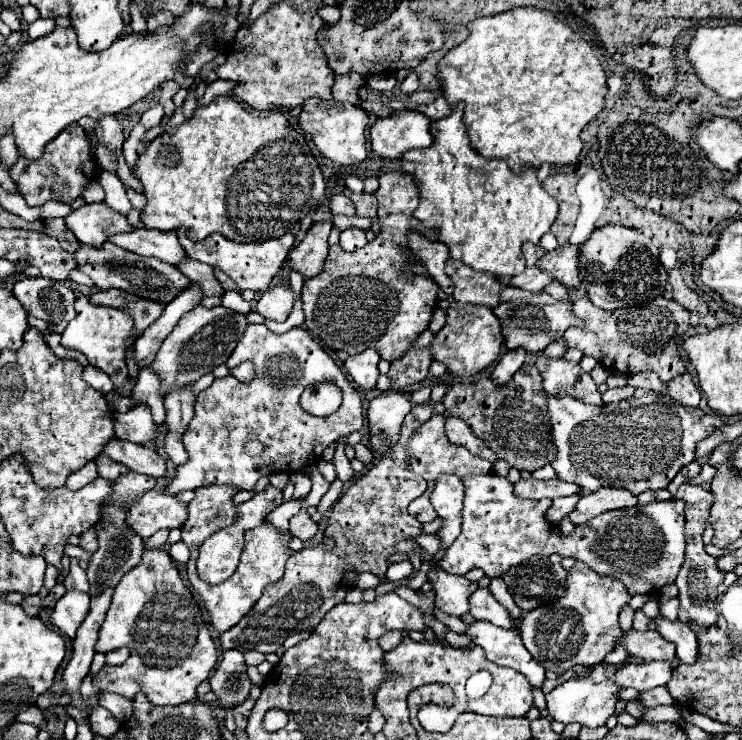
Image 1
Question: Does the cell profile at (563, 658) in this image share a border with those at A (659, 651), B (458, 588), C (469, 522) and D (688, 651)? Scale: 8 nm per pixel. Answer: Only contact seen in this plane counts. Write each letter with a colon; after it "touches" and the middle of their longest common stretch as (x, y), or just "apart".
A: touches (618, 638)
B: apart
C: touches (606, 575)
D: apart

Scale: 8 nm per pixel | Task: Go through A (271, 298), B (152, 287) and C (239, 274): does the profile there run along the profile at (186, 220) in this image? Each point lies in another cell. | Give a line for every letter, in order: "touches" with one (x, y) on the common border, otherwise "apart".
A: apart
B: apart
C: touches (232, 239)

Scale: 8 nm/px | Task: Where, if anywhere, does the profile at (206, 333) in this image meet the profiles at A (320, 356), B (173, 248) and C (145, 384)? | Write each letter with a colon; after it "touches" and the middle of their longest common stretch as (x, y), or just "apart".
A: touches (236, 344)
B: apart
C: touches (159, 378)

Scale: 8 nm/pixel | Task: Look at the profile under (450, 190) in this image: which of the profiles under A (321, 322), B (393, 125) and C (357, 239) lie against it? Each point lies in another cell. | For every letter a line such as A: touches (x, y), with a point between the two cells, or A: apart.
A: touches (418, 202)
B: touches (421, 148)
C: apart

